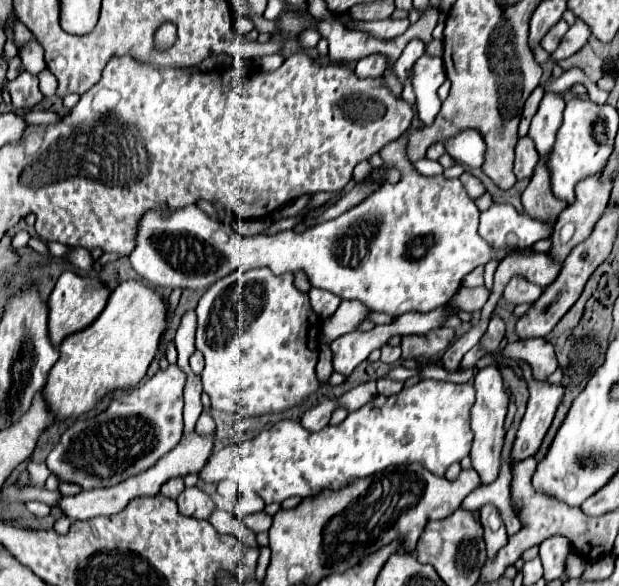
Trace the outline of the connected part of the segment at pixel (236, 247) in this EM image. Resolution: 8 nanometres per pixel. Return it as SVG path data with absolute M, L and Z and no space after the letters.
M397 138L389 146L381 150L381 156L387 164L393 164L403 172L401 182L383 184L377 192L365 198L355 208L347 210L335 220L317 224L307 228L303 234L295 234L293 230L279 232L275 236L249 236L241 238L233 232L229 224L209 218L199 206L185 206L175 214L149 212L139 222L137 246L129 254L133 268L149 280L153 286L169 286L169 288L191 288L205 290L215 284L219 278L227 276L233 270L253 270L253 268L271 268L273 274L281 276L285 272L297 274L303 270L309 278L309 284L315 288L323 288L333 292L335 296L347 300L359 300L373 312L385 312L389 316L401 316L405 312L431 312L435 308L445 306L451 296L459 290L463 278L475 270L477 266L485 266L491 260L499 260L517 252L519 248L509 250L493 250L479 234L479 210L473 200L467 196L463 184L459 180L447 180L443 176L421 176L413 170L413 164L405 158L405 142Z

